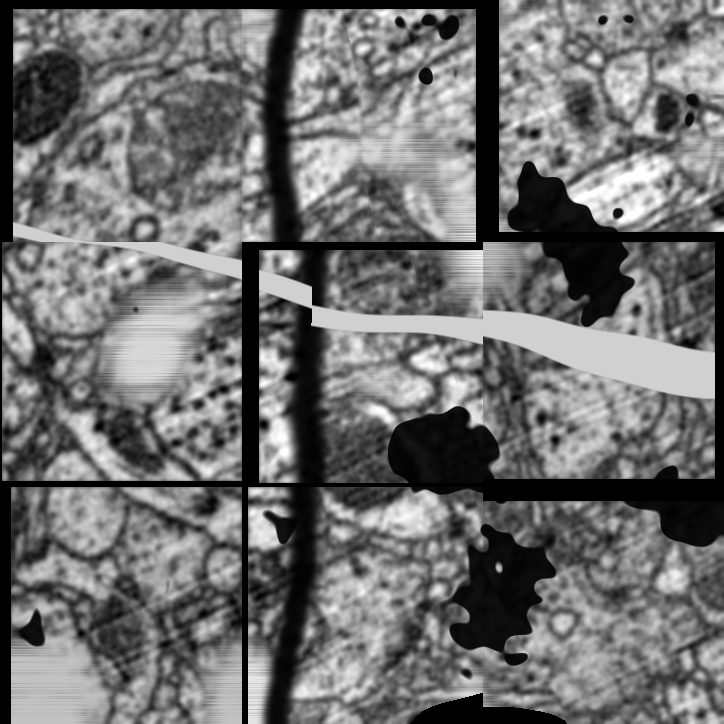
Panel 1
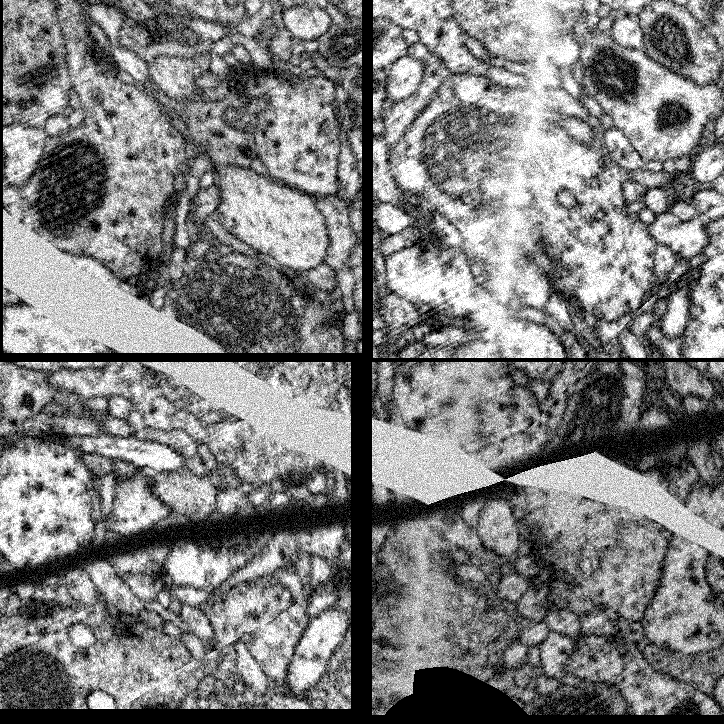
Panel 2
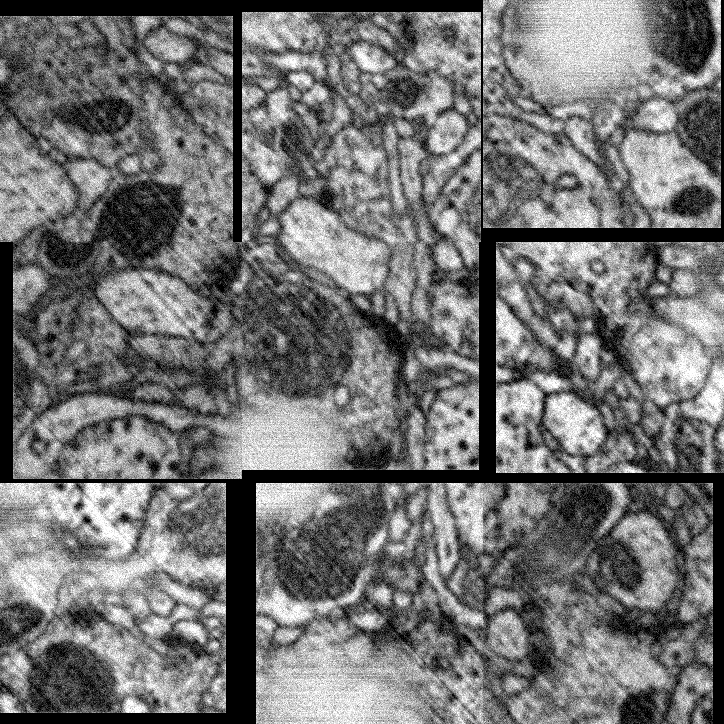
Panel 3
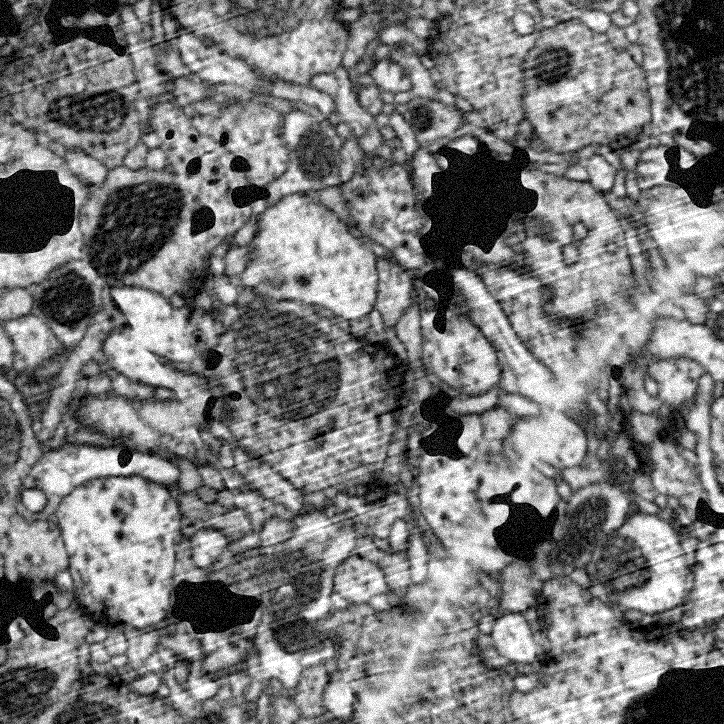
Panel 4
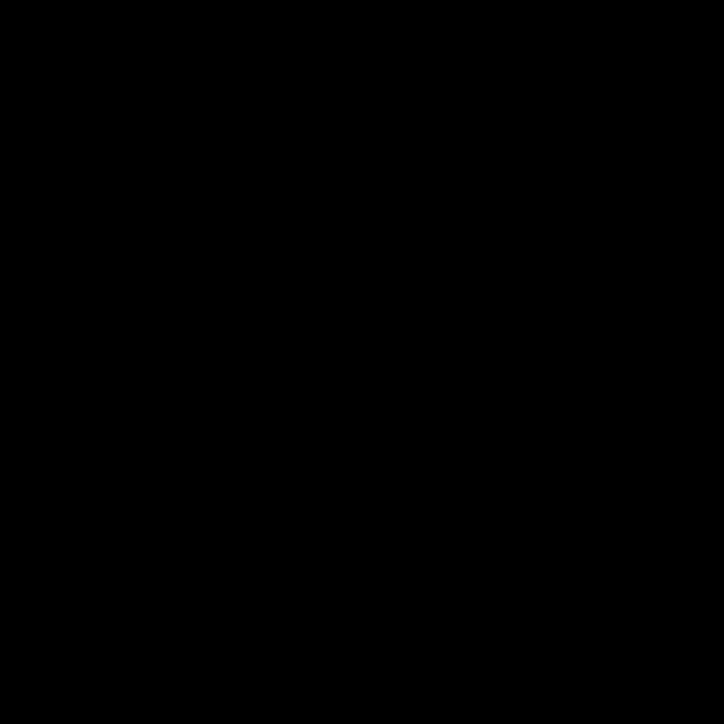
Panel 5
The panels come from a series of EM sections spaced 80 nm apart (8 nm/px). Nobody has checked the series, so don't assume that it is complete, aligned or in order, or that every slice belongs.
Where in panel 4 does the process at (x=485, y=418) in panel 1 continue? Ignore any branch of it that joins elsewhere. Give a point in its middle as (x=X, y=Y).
(x=208, y=545)

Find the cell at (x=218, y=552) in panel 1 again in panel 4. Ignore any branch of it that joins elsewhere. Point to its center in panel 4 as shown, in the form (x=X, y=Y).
(x=513, y=636)

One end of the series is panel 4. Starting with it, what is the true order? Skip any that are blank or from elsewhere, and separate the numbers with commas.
4, 3, 2, 1

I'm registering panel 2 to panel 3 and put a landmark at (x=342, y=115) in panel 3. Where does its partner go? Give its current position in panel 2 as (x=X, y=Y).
(x=281, y=85)

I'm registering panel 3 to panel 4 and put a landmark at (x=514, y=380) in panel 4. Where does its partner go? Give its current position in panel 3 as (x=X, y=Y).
(x=539, y=354)

